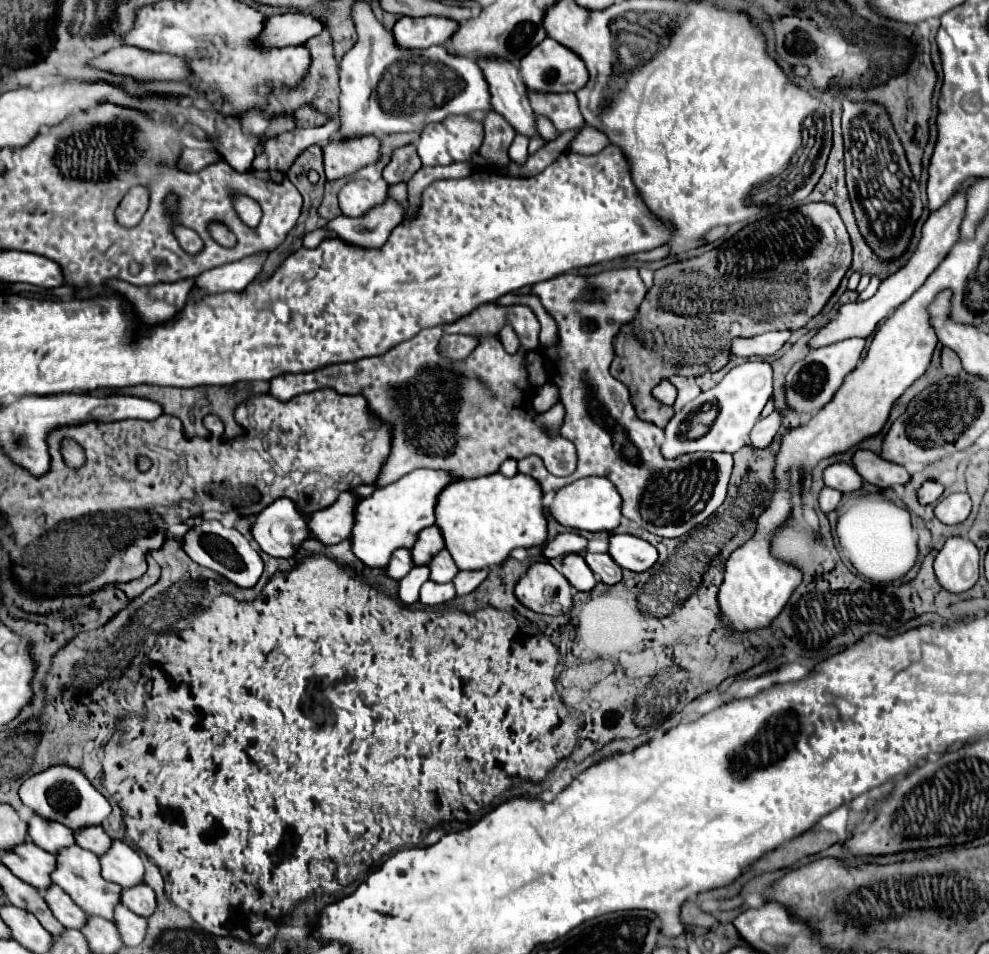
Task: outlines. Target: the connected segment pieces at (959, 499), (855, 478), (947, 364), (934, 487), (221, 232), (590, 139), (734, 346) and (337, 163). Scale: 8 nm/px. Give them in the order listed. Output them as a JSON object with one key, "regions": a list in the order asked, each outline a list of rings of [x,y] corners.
{"regions":[[[[951,493],[935,505],[935,517],[947,525],[965,521],[969,511],[971,511],[971,497],[967,493]]],[[[833,463],[823,471],[823,483],[831,489],[837,489],[841,493],[857,491],[861,487],[861,477],[849,463]]],[[[943,347],[943,349],[941,349],[941,367],[943,367],[945,373],[949,373],[949,375],[957,375],[957,373],[961,371],[959,355],[957,355],[953,349]]],[[[927,479],[927,481],[923,481],[923,485],[921,485],[919,491],[917,491],[917,499],[919,499],[919,503],[923,503],[923,505],[935,503],[941,495],[943,495],[943,485],[941,485],[937,479]]],[[[211,221],[211,223],[209,223],[209,235],[211,235],[219,245],[223,245],[223,247],[233,247],[233,245],[235,245],[235,235],[233,235],[233,231],[231,231],[225,223],[221,223],[221,221]]],[[[583,127],[573,137],[573,141],[567,145],[567,151],[579,153],[579,155],[595,155],[595,153],[599,153],[607,145],[609,145],[607,135],[603,135],[601,131],[593,129],[593,127]]],[[[769,331],[755,337],[737,337],[731,343],[731,353],[743,357],[767,357],[777,353],[787,339],[789,331]]],[[[351,137],[347,141],[331,141],[323,147],[323,165],[327,181],[343,179],[359,167],[371,165],[379,159],[377,137]]]]}

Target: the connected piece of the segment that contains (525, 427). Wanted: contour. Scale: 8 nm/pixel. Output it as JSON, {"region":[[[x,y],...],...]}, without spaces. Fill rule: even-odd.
{"region":[[[483,303],[477,309],[473,309],[469,315],[457,319],[455,323],[437,325],[431,329],[423,329],[419,335],[415,335],[411,341],[403,341],[401,345],[389,349],[387,353],[379,357],[365,357],[353,363],[339,363],[339,365],[327,365],[315,373],[297,373],[297,375],[283,375],[275,377],[269,387],[269,395],[275,395],[279,401],[289,401],[295,395],[315,391],[315,389],[335,389],[343,395],[363,395],[369,403],[371,413],[391,425],[391,453],[387,461],[383,463],[383,469],[379,471],[377,481],[373,483],[375,489],[385,487],[399,477],[411,473],[413,469],[429,467],[429,469],[443,469],[453,471],[459,479],[471,479],[479,475],[491,475],[499,469],[499,465],[513,457],[523,459],[527,455],[539,455],[545,461],[545,467],[549,473],[563,477],[571,475],[577,465],[577,453],[575,445],[559,435],[565,409],[563,405],[553,405],[545,413],[535,413],[531,401],[535,395],[533,385],[529,383],[529,371],[527,371],[527,355],[529,351],[537,349],[539,343],[539,321],[533,315],[533,311],[527,305],[497,305],[497,303]],[[505,325],[513,325],[515,333],[519,335],[521,349],[517,353],[507,353],[497,341],[495,333]],[[443,333],[471,333],[481,335],[481,343],[475,347],[475,351],[463,359],[463,361],[447,361],[443,355],[439,355],[437,345]]]}

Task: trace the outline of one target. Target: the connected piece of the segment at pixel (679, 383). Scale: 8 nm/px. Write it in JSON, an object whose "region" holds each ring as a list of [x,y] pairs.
{"region":[[[671,377],[669,381],[677,387],[677,401],[673,405],[675,411],[683,409],[683,405],[687,405],[689,401],[693,401],[701,393],[701,387],[697,387],[697,383],[693,383],[687,377]]]}

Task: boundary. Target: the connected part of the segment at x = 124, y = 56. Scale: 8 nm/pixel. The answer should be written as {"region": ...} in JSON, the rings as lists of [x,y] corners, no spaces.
{"region":[[[113,47],[105,55],[93,61],[95,67],[111,69],[115,73],[133,75],[135,79],[187,79],[191,75],[191,67],[185,57],[171,53],[151,53],[139,47]]]}

